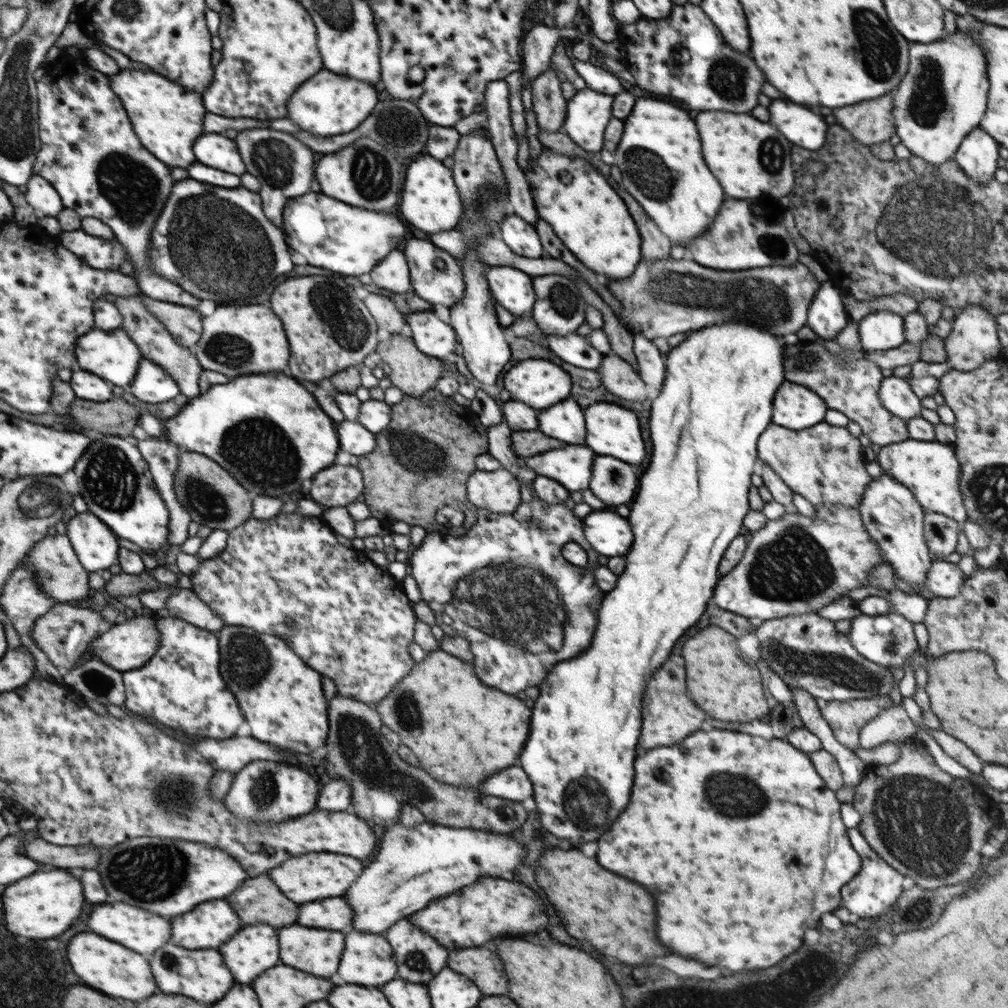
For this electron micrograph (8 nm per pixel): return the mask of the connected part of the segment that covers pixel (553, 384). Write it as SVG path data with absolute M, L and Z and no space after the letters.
M530 358L506 374L504 388L512 400L542 410L570 396L570 376L548 360Z

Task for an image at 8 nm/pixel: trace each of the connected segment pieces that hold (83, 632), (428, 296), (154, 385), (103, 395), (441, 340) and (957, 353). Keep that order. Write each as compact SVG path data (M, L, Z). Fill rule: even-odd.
M56 602L46 614L36 620L31 630L31 637L48 660L65 673L71 671L78 659L86 655L86 648L99 635L100 626L104 621L100 611Z
M408 240L406 246L402 246L408 266L409 277L411 279L412 292L419 298L430 302L433 305L440 304L452 310L456 303L464 298L466 282L463 277L463 270L458 258L453 257L444 249L438 248L429 240Z
M147 359L142 361L134 382L129 385L130 394L150 404L172 400L181 393L176 381L168 372Z
M85 369L74 370L69 381L75 396L92 402L106 402L112 398L112 383Z
M414 312L406 315L412 330L414 345L427 356L446 361L453 353L458 339L452 325L439 320L433 312Z
M966 306L957 311L950 334L945 338L947 363L950 368L959 371L971 371L982 363L1001 357L1002 348L995 318L982 306Z

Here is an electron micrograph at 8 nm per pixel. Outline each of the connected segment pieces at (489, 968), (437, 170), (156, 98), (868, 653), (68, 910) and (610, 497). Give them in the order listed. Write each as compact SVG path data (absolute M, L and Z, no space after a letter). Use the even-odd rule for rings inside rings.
M486 948L448 949L448 952L448 968L460 974L466 974L470 980L474 980L482 994L500 996L502 992L504 994L508 992L506 972L496 952Z
M427 153L426 156L420 156L418 160L414 160L406 170L404 190L406 192L402 192L402 196L400 196L400 210L402 210L402 216L412 226L416 226L428 234L438 234L458 226L461 216L464 214L464 206L452 171L442 161L434 160Z
M120 69L112 78L112 87L120 97L141 143L158 160L166 160L164 163L170 167L186 169L196 162L192 146L204 132L204 116L208 111L200 93L196 94L196 91L188 90L152 70L138 69Z
M888 612L880 616L860 613L850 619L850 632L847 636L858 654L861 654L866 660L883 667L902 667L906 658L919 648L912 626L912 622L896 612Z
M47 868L8 884L3 892L4 924L16 936L56 938L80 916L84 906L82 883L76 871Z
M598 456L592 466L592 480L590 480L590 490L610 509L618 507L620 504L629 505L639 487L639 478L636 474L636 466L630 466L623 460L612 458L612 456Z

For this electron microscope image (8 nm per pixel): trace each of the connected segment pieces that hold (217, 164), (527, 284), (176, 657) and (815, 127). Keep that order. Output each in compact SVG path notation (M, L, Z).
M206 134L202 136L202 140L198 140L198 144L194 146L194 152L198 152L198 162L214 164L214 168L242 176L246 172L246 166L234 140L226 138L226 134L220 134Z
M488 266L485 271L491 296L514 318L529 316L536 299L533 277L510 266Z
M157 614L155 618L161 633L161 646L144 667L122 673L126 695L123 708L127 712L155 720L164 727L173 728L176 732L185 732L188 736L199 739L224 740L236 736L236 730L244 722L244 716L240 704L220 676L217 632L207 631L165 614Z
M774 100L770 104L770 122L794 144L818 150L826 140L826 122L820 114L792 104L788 100Z

